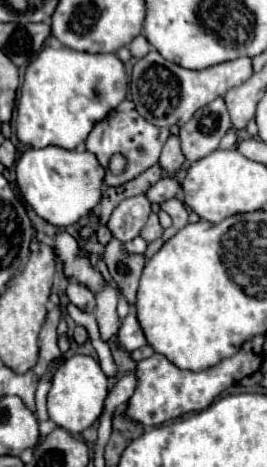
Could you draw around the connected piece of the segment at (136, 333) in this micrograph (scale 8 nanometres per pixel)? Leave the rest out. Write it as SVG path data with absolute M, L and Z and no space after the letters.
M133 310L121 322L121 328L119 328L119 334L117 334L115 342L117 342L117 346L121 346L127 352L133 352L133 350L137 350L137 348L141 348L141 346L147 344L145 334L143 334L143 330L139 326L139 320L137 320L137 316L135 316Z

